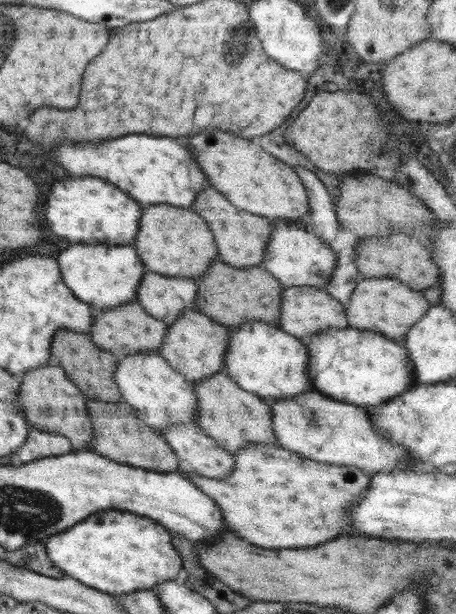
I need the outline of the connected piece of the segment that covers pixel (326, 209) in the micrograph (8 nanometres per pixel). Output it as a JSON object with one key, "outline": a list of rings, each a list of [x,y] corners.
{"outline":[[[296,166],[294,170],[304,185],[310,205],[310,215],[305,226],[331,247],[331,241],[335,239],[335,234],[341,227],[328,189],[311,171],[303,169],[302,166]]]}

